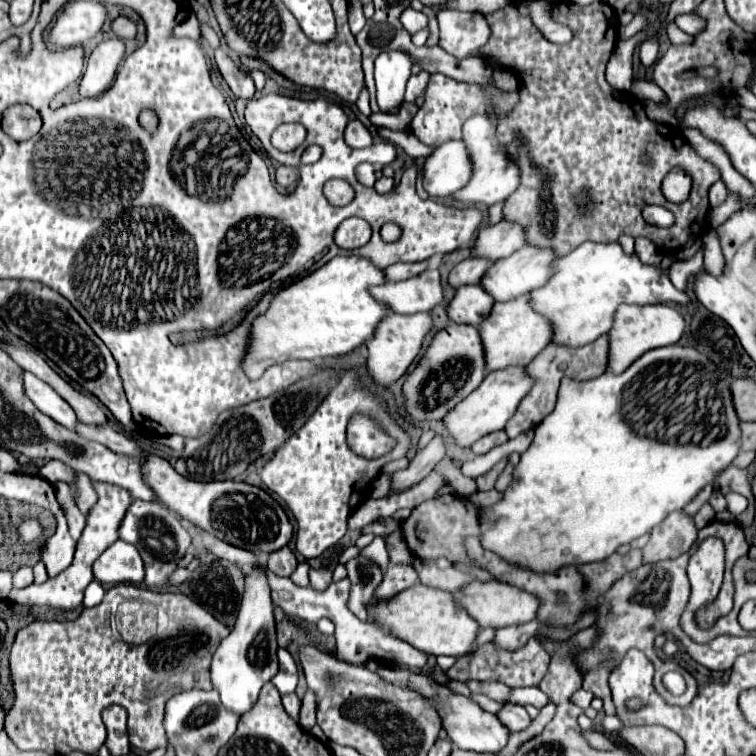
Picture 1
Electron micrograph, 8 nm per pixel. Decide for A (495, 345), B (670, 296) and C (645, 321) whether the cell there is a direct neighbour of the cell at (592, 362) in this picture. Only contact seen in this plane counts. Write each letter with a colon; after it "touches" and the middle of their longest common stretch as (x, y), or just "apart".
A: touches (538, 354)
B: touches (579, 346)
C: touches (608, 350)

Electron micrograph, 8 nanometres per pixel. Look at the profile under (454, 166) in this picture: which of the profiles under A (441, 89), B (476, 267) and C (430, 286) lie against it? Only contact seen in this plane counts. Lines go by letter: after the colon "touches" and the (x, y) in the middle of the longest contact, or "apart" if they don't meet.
A: touches (448, 140)
B: apart
C: apart

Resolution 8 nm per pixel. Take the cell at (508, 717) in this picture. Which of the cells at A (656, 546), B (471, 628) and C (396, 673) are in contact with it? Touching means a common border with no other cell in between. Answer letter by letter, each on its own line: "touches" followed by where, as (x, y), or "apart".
A: apart
B: apart
C: touches (502, 723)

